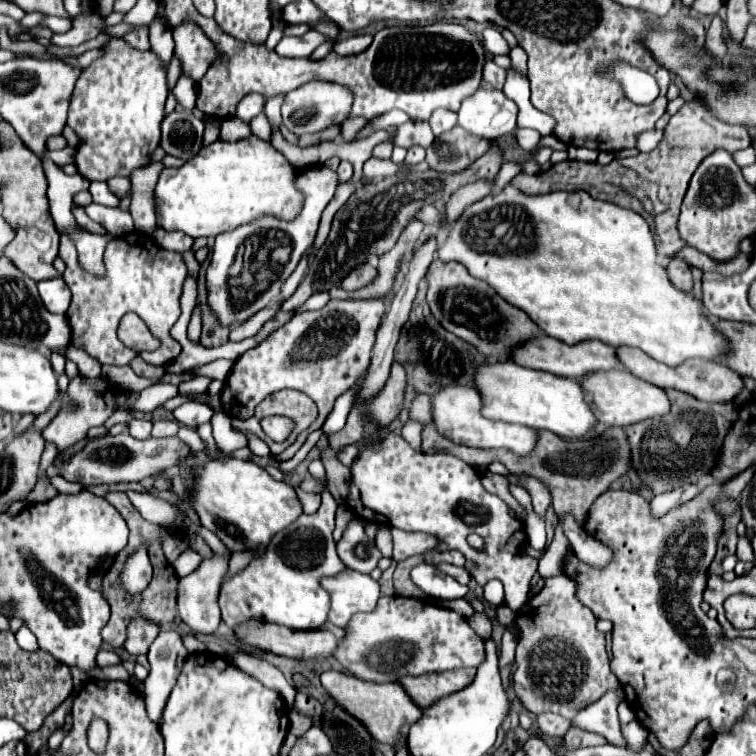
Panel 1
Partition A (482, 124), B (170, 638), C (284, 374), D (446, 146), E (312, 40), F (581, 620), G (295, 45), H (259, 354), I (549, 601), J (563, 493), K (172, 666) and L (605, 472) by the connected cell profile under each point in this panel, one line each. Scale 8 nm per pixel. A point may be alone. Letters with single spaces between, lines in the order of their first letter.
A
B K
C H
D
E G
F I
J L

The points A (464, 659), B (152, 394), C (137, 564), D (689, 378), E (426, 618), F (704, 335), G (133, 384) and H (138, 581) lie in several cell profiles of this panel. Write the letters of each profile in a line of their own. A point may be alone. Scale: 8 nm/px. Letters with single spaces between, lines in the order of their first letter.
A E
B
C H
D
F
G

